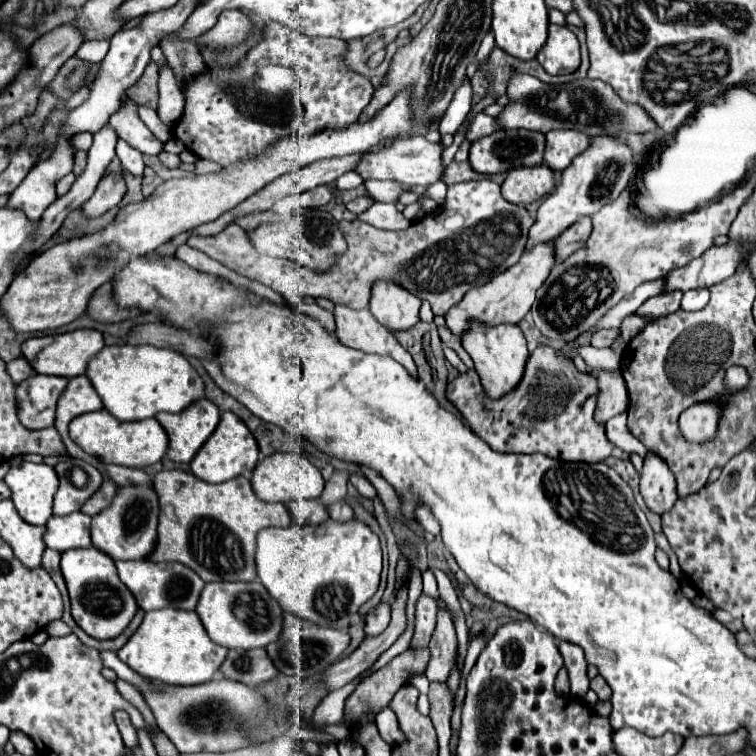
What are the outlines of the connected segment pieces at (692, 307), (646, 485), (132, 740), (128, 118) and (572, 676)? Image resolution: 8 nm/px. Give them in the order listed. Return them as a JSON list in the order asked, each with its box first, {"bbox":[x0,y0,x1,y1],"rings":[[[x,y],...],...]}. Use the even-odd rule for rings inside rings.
[{"bbox":[681,289,709,311],"rings":[[[697,289],[697,291],[687,291],[683,295],[683,301],[681,301],[681,307],[685,311],[699,311],[707,305],[709,301],[709,289]]]},{"bbox":[639,451,677,515],"rings":[[[649,451],[645,465],[641,469],[639,493],[645,501],[645,505],[657,515],[667,513],[677,501],[675,477],[671,475],[669,467],[651,451]]]},{"bbox":[113,709,139,749],"rings":[[[119,709],[119,711],[115,711],[115,713],[113,713],[113,717],[115,717],[115,723],[117,723],[117,727],[119,727],[119,733],[121,733],[121,737],[123,737],[125,745],[127,745],[127,747],[131,747],[131,749],[139,749],[137,731],[133,729],[131,719],[129,719],[127,711]]]},{"bbox":[109,97,163,155],"rings":[[[127,97],[123,99],[119,111],[111,115],[109,123],[117,129],[123,141],[127,141],[131,147],[141,151],[143,155],[159,155],[163,151],[163,143],[139,119],[137,105],[131,99]]]},{"bbox":[559,643,589,697],"rings":[[[561,643],[559,651],[565,659],[565,669],[569,671],[569,687],[573,697],[583,697],[589,691],[589,679],[587,679],[587,661],[583,649],[571,643]]]}]

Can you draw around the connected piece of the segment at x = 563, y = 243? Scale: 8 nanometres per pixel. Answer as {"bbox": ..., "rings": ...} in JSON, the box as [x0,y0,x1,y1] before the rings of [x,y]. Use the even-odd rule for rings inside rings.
{"bbox":[553,217,591,261],"rings":[[[583,217],[575,225],[571,225],[567,231],[563,231],[553,245],[557,261],[567,259],[571,253],[581,249],[587,243],[589,235],[591,235],[591,217]]]}

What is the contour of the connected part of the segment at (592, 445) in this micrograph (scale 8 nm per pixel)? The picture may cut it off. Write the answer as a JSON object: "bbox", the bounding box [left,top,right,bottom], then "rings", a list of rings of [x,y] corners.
{"bbox":[447,347,613,463],"rings":[[[551,347],[535,349],[519,387],[505,397],[491,401],[483,393],[475,369],[469,369],[447,385],[447,399],[459,409],[471,431],[499,453],[543,453],[551,459],[585,463],[603,461],[613,453],[605,427],[593,419],[597,379],[579,373],[573,361]]]}

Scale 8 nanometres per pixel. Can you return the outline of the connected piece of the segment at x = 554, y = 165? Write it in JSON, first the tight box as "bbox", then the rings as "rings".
{"bbox":[545,129,591,171],"rings":[[[561,129],[547,133],[545,145],[545,165],[553,171],[563,171],[571,165],[571,161],[581,155],[591,145],[591,139],[575,129]]]}

